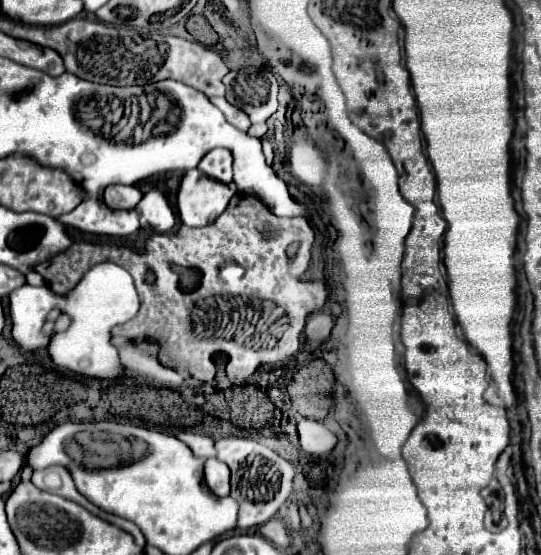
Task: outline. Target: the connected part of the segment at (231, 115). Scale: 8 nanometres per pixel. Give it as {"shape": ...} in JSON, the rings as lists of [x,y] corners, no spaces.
{"shape":[[[220,96],[220,98],[210,98],[210,102],[212,102],[214,106],[218,106],[218,108],[224,112],[226,120],[228,120],[232,126],[236,126],[236,128],[240,128],[240,130],[248,130],[248,128],[250,128],[248,114],[242,112],[240,108],[232,106],[224,96]]]}

